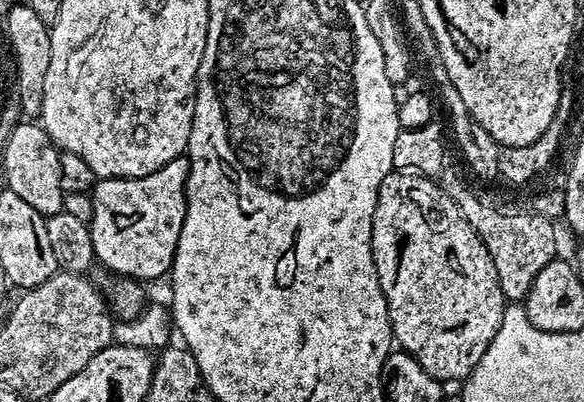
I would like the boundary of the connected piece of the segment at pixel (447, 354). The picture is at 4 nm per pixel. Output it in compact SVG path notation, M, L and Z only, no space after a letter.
M394 170L387 174L387 178L383 178L383 186L379 186L377 191L371 246L373 247L373 261L379 278L379 286L383 290L383 298L387 298L387 314L391 322L396 347L400 351L411 354L415 358L415 362L419 362L419 366L423 366L423 370L427 370L427 374L431 374L431 378L442 382L448 382L448 380L464 381L473 373L473 367L479 362L479 358L483 358L487 346L491 346L491 338L495 338L507 307L505 295L499 286L495 262L491 262L491 254L487 254L487 246L483 246L479 234L475 234L475 230L471 230L467 218L463 218L455 201L451 199L436 179L416 176L413 172Z

